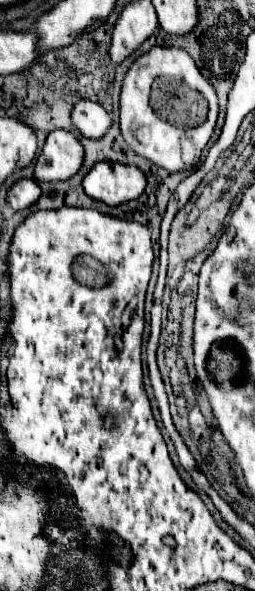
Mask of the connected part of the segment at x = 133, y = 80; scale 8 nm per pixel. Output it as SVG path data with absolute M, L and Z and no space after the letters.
M154 46L128 70L120 98L120 130L126 144L140 156L168 172L196 166L218 120L214 86L200 74L196 62L182 48Z

